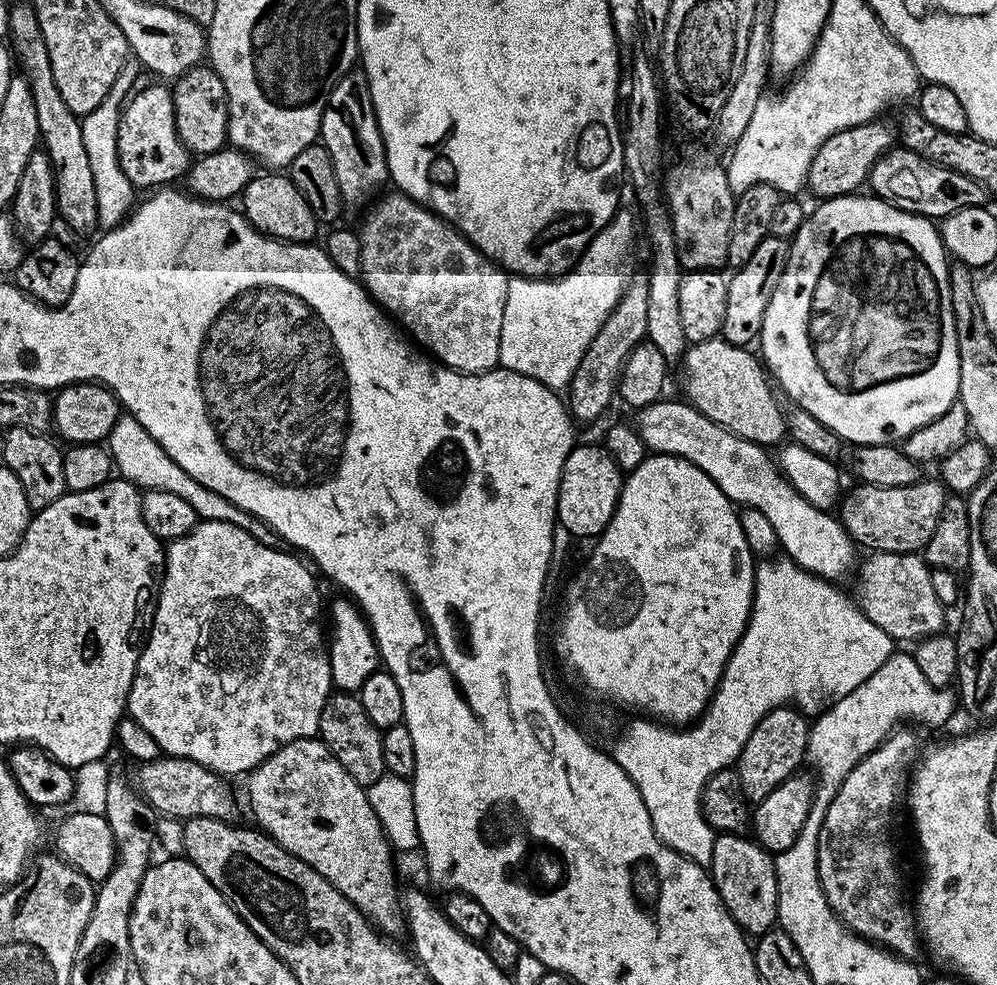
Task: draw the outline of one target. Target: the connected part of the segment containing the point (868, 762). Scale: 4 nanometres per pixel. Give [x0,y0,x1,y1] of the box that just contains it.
[818,726,922,961]

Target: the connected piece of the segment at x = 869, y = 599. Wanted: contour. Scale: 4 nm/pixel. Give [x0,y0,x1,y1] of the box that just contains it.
[855,550,946,642]

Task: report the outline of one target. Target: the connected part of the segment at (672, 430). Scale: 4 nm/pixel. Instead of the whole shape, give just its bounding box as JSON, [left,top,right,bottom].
[634,398,854,582]

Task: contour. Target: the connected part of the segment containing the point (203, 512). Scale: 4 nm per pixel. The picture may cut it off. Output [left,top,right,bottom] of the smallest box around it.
[106,413,281,548]

